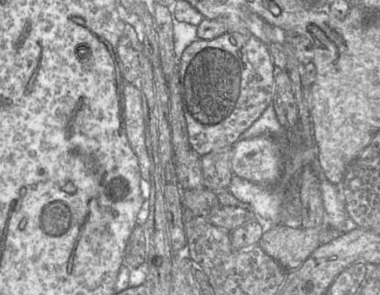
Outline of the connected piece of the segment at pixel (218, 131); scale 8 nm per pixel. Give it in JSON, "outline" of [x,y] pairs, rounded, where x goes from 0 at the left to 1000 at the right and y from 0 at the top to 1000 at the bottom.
{"outline":[[[597,108],[558,136],[518,132],[484,166],[468,207],[476,315],[482,332],[484,390],[492,420],[500,498],[524,525],[534,529],[566,508],[611,502],[629,475],[632,458],[647,444],[713,353],[721,322],[724,224],[718,217],[705,156],[671,129],[658,112]]]}

